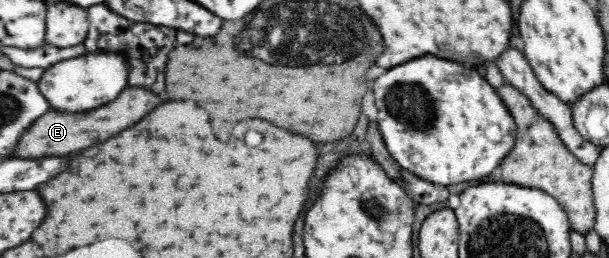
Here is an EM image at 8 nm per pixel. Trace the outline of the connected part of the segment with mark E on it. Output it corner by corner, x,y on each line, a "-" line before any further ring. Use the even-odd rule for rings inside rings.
128,85
112,102
106,106
100,106
96,110
88,112
66,112
66,110
52,110
46,112
38,118
34,125
30,126
31,130
22,138
18,156
22,158
42,158
50,154
68,154
78,148
88,148
96,142
104,142
106,138
112,138
114,134
134,126
140,122
146,114
154,112
160,104
164,104
166,98
162,98
156,91
150,87
142,85

